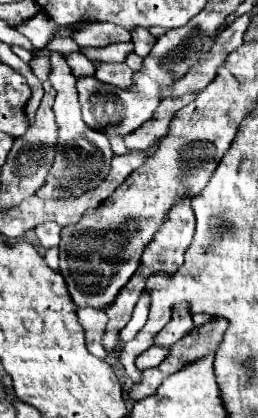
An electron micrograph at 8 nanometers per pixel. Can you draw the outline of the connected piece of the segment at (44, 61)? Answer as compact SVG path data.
M32 49L32 61L30 67L38 79L48 79L48 71L52 71L50 55L44 49Z

